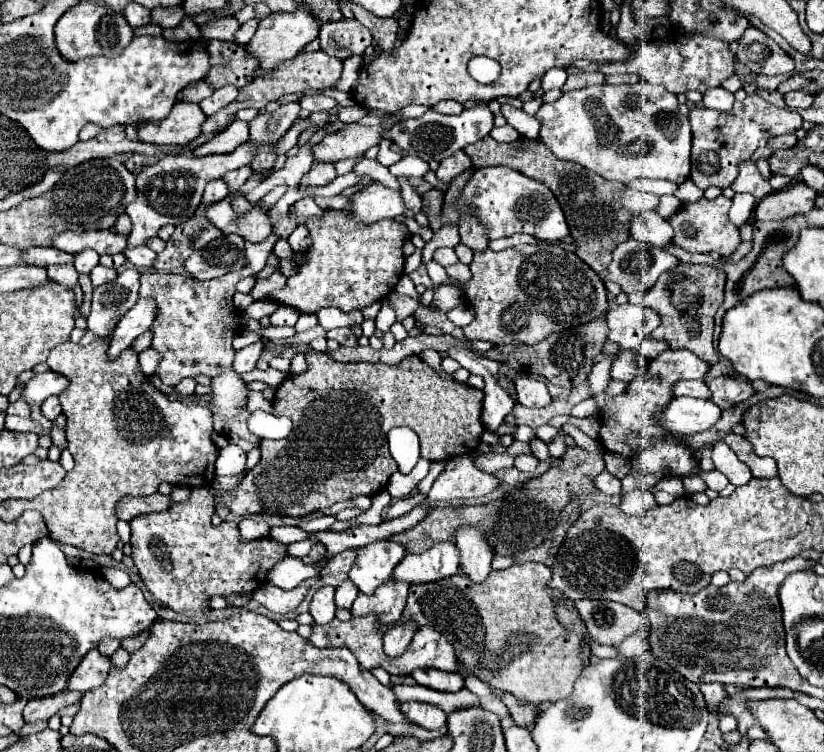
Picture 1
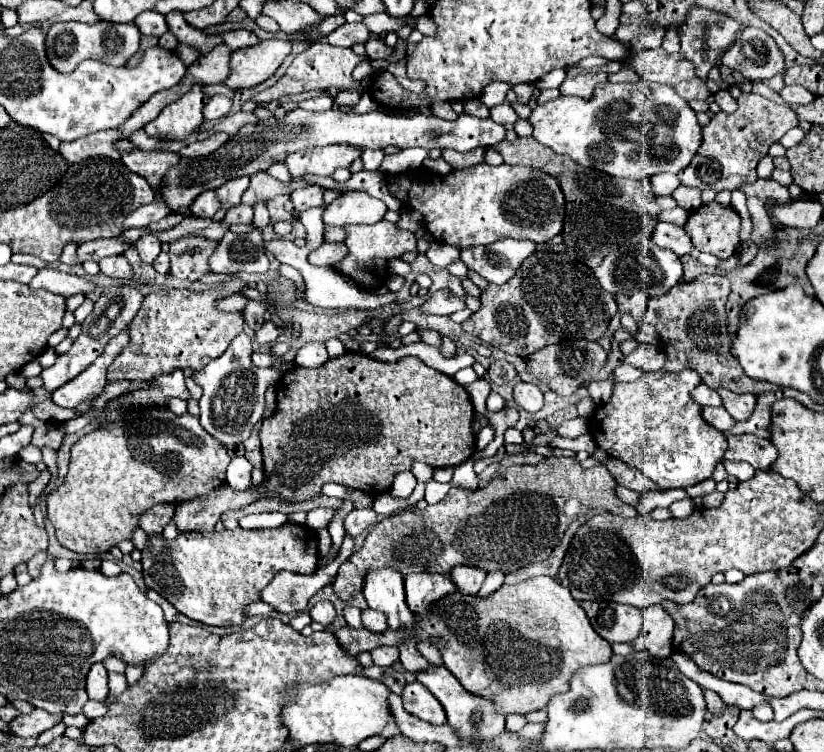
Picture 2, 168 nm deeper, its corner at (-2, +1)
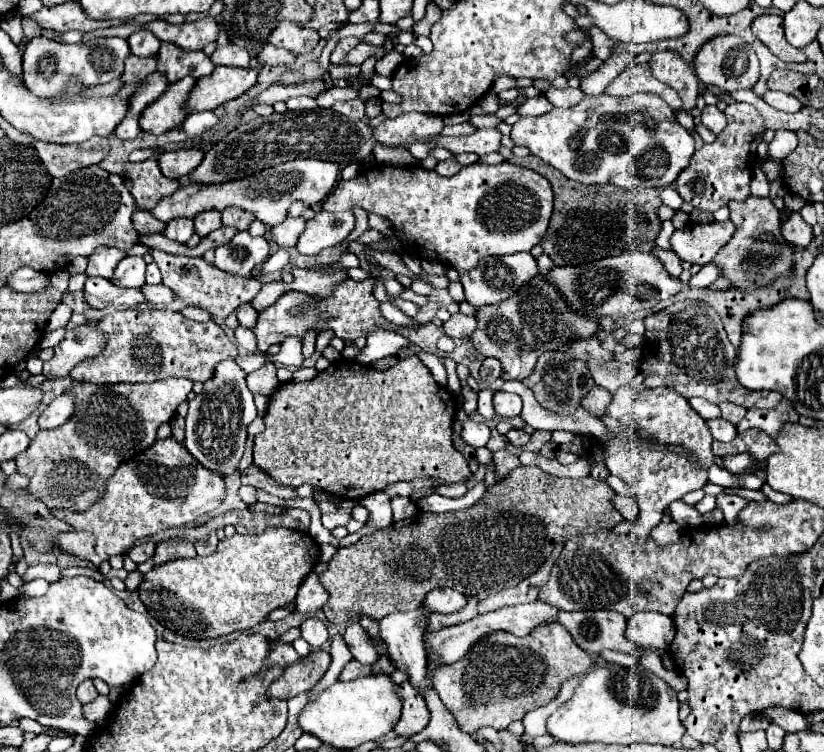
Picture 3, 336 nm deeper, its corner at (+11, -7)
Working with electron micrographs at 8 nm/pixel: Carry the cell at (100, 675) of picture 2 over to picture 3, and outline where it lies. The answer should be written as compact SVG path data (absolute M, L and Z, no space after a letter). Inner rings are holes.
M84 680L84 682L78 686L78 692L76 692L76 694L78 694L78 700L80 700L82 704L94 702L94 700L98 698L98 692L96 692L92 680Z

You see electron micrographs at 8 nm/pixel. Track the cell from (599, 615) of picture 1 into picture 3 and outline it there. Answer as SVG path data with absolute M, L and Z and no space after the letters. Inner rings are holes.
M614 610L560 612L558 622L570 632L572 640L588 654L620 650L630 654L636 646L626 638L626 618Z

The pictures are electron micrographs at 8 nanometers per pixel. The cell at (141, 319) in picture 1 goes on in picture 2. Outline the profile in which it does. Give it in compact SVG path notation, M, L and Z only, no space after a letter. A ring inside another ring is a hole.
M125 328L125 332L119 332L115 338L109 340L103 354L91 366L87 366L85 372L81 372L73 382L67 382L65 388L57 388L53 392L53 402L61 408L75 408L83 400L87 400L95 394L101 394L107 384L105 372L107 372L109 364L121 354L121 348L125 348L125 344L129 344L127 328Z

